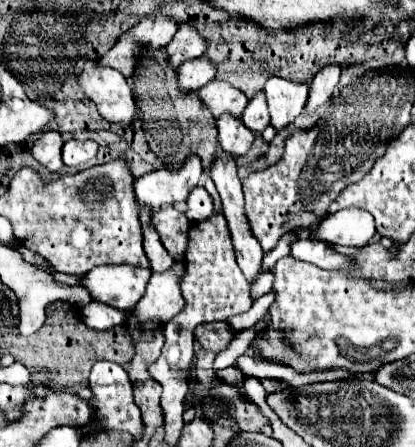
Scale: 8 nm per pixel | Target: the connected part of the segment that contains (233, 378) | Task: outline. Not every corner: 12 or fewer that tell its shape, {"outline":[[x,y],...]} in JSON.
{"outline":[[239,367],[217,371],[223,383],[243,389]]}

